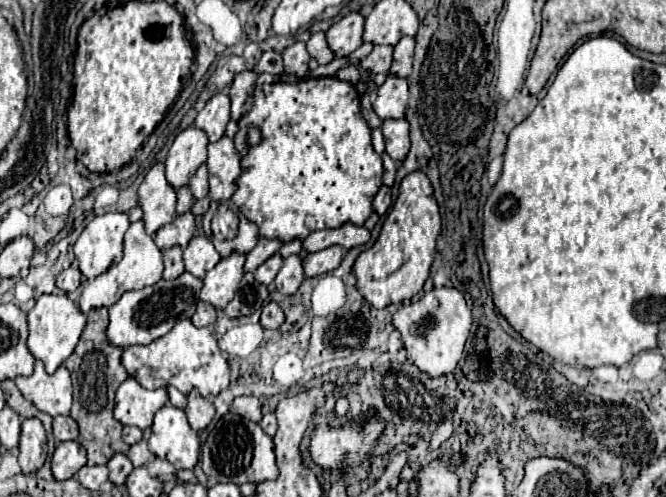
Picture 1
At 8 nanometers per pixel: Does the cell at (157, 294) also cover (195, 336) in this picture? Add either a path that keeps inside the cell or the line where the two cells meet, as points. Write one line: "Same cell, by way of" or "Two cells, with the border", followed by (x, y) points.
Two cells, with the border (125, 348), (132, 345), (147, 345), (154, 341), (154, 339), (169, 333), (178, 321), (191, 319)

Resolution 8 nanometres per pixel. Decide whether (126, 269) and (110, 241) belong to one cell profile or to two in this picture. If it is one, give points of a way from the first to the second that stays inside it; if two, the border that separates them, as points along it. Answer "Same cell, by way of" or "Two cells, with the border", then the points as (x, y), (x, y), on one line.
Two cells, with the border (85, 281), (94, 279), (94, 277), (107, 271), (113, 264), (119, 263), (119, 260), (122, 260), (125, 234), (130, 228), (131, 223)

